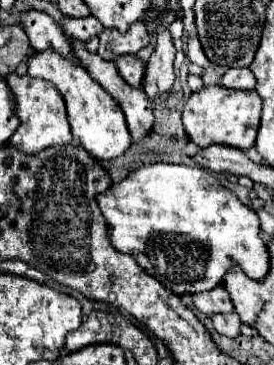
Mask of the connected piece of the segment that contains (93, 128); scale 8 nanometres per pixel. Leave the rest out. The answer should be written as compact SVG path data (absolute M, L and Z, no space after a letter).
M53 49L35 51L27 59L27 67L31 77L45 79L59 89L67 105L71 131L89 153L93 153L97 159L115 159L129 149L131 135L129 135L121 107L113 101L113 97L107 95L107 91L101 85L97 85L97 81L89 77L89 73L83 67L75 65L75 61L63 57L61 53Z

